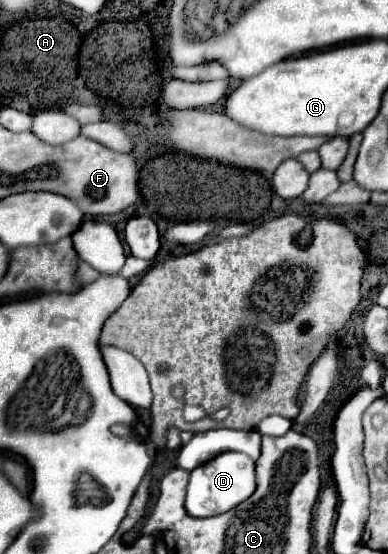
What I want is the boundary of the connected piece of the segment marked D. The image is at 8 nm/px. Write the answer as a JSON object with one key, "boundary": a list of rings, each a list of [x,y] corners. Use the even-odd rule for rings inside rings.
{"boundary":[[[222,453],[216,459],[196,467],[190,473],[188,493],[186,493],[186,513],[192,517],[212,517],[234,509],[238,503],[246,501],[256,489],[254,481],[254,461],[244,453]]]}

